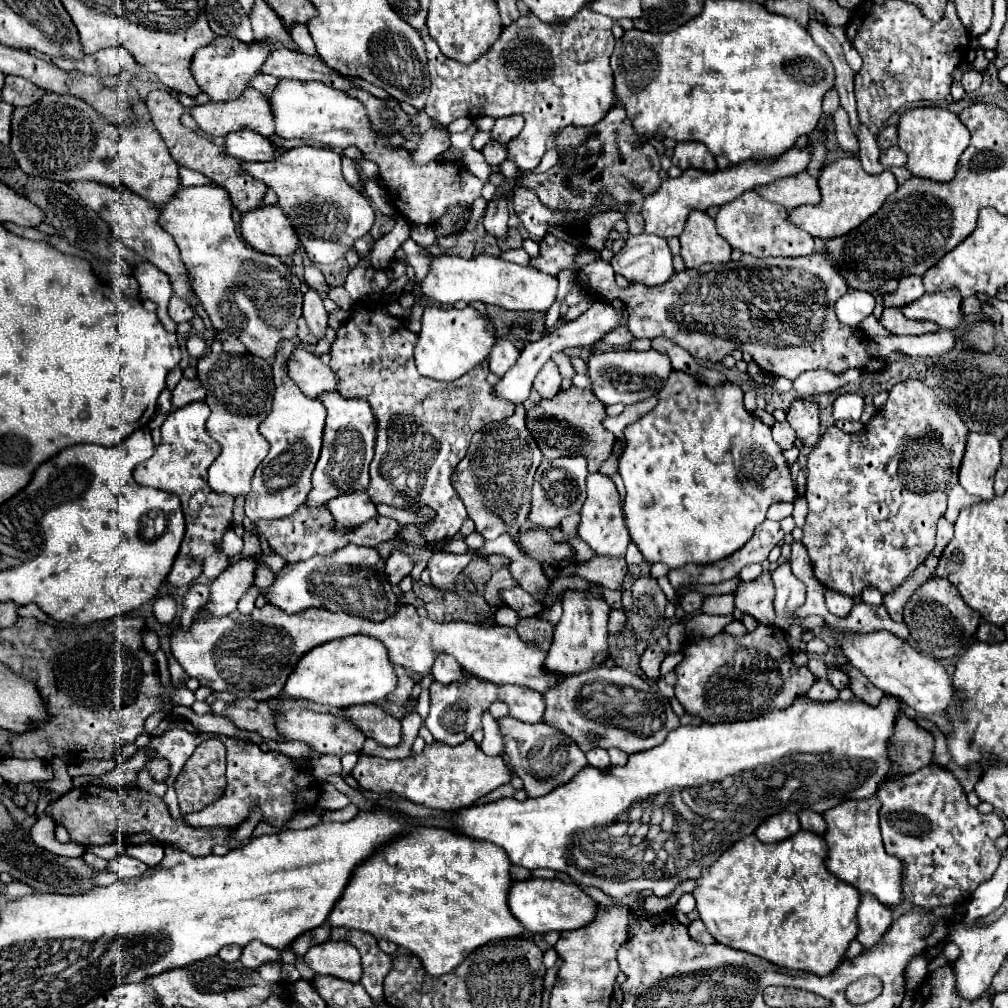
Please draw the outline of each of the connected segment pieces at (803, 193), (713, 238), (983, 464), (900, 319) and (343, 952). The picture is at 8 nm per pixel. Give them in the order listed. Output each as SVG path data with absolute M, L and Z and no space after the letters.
M798 172L796 176L784 176L780 180L774 180L772 184L764 184L756 188L756 192L786 210L794 210L802 204L818 204L820 202L820 190L816 184L816 178L808 172Z
M690 212L680 234L682 260L686 268L698 268L702 264L726 264L730 260L730 244L716 232L714 218L706 212Z
M968 434L968 446L960 464L960 486L982 500L994 498L994 472L1000 464L1000 440L988 434Z
M886 308L882 312L882 318L878 320L890 334L894 336L918 336L918 334L928 334L940 330L932 322L918 322L918 320L908 320L900 310Z
M324 942L318 946L312 946L304 954L304 962L322 976L336 976L340 980L348 982L360 982L362 966L360 966L360 954L358 950L348 942Z

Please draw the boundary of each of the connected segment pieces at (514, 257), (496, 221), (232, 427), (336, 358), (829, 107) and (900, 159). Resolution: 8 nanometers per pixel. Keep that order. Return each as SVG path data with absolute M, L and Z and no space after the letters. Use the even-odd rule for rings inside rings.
M516 248L516 250L506 250L506 252L500 252L500 256L504 258L504 260L508 260L508 262L516 262L516 264L528 264L528 260L530 260L530 256L522 250L522 248Z
M510 194L498 196L486 206L484 214L484 228L494 238L504 238L508 230L508 198Z
M208 352L202 358L198 358L198 380L200 384L204 384L206 388L206 398L204 402L210 408L210 418L206 422L208 434L222 446L220 456L212 462L210 466L210 476L208 476L208 484L214 492L224 492L224 494L248 494L250 490L250 480L254 476L256 466L266 458L268 454L268 442L262 438L262 434L258 432L260 422L266 418L266 414L270 412L272 406L272 394L274 394L274 382L272 382L272 360L264 360L258 358L254 354L214 354Z
M358 304L350 316L340 328L338 336L330 348L330 368L336 372L336 378L340 380L338 392L342 396L360 396L366 398L376 420L378 420L378 436L376 436L376 448L374 458L370 464L370 484L366 492L370 494L374 504L390 504L398 508L418 510L422 506L430 506L436 510L436 518L432 526L422 532L422 538L428 544L450 540L466 520L466 508L456 496L456 490L452 486L452 474L456 464L464 458L470 438L480 428L504 420L512 416L514 404L508 404L506 400L500 400L496 392L492 392L492 386L486 382L488 376L488 362L478 364L474 372L464 374L456 382L440 382L424 378L416 372L414 366L414 346L416 346L416 334L412 334L404 320L390 316L388 312L382 312L374 304Z
M836 90L828 92L828 94L824 96L824 114L830 116L832 112L836 112L838 106L840 106L840 102L838 102L838 92L836 92Z
M894 146L894 148L890 148L890 150L886 150L886 152L880 154L880 164L882 164L884 168L904 166L904 164L906 164L906 156L904 156L904 152L902 152L898 146Z

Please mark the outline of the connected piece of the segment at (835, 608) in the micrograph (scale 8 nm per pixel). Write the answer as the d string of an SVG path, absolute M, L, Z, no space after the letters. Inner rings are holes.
M826 590L824 598L826 598L826 608L828 608L828 612L832 612L834 616L840 616L840 618L842 618L842 616L848 616L850 610L852 610L852 606L854 606L852 598L850 598L850 596L840 596L840 592L830 592L830 590Z

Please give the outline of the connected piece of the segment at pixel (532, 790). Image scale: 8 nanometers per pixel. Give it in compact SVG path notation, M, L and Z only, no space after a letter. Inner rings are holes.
M504 716L496 722L500 726L500 734L502 734L502 742L504 742L504 756L510 762L512 770L522 778L524 790L530 798L544 796L544 794L552 792L556 786L564 786L564 784L572 782L572 778L582 768L588 766L584 752L570 738L566 738L562 732L550 728L544 722L528 724L528 722L520 722L512 716Z

